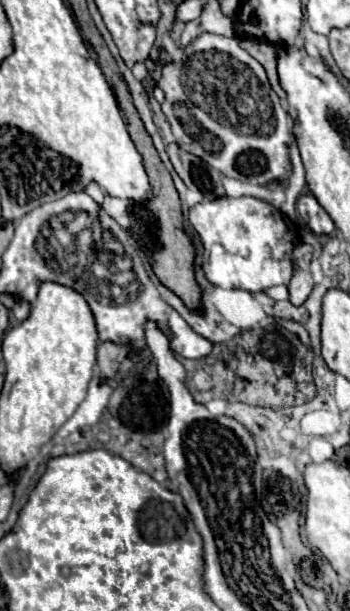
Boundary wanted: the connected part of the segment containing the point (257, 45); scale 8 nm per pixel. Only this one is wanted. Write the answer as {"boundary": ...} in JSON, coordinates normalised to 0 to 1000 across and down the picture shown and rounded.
{"boundary":[[[671,57],[671,64],[683,67],[683,74],[723,93],[723,97],[734,97],[746,106],[751,106],[751,113],[763,116],[763,126],[769,126],[769,136],[774,136],[774,142],[780,142],[780,149],[791,149],[791,155],[803,159],[803,162],[814,162],[814,149],[803,146],[803,139],[797,139],[797,129],[791,129],[791,87],[786,87],[786,77],[780,74],[769,74],[763,67],[746,67],[746,64],[723,64],[723,61],[677,61]]]}

